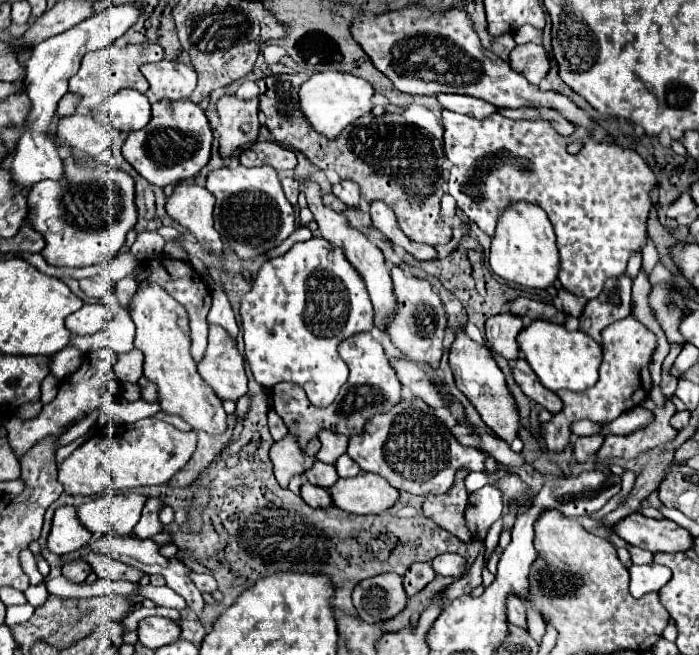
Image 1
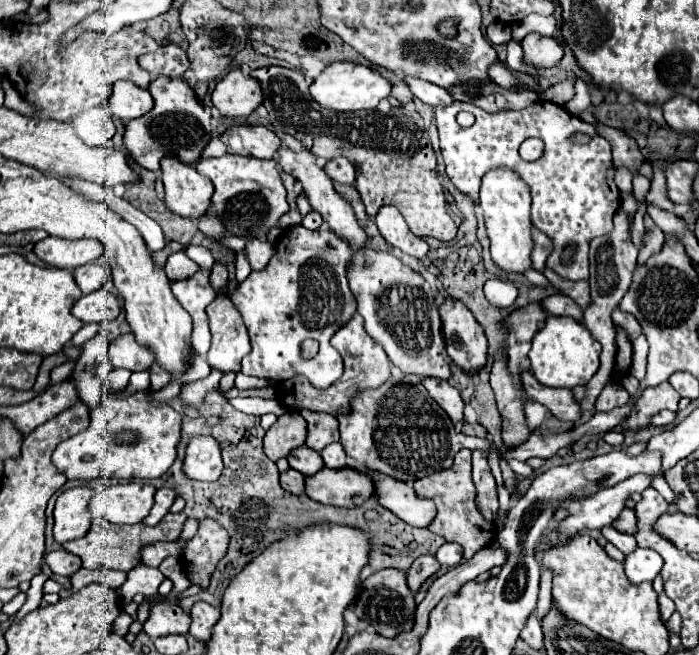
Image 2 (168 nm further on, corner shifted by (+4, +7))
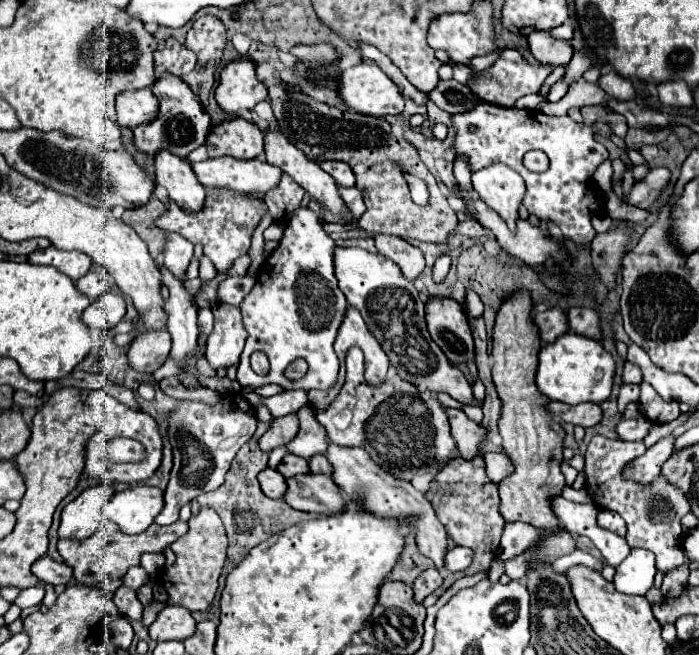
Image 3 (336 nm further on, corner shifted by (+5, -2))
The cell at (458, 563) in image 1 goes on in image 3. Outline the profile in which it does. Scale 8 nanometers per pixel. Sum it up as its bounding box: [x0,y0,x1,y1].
[445,547,473,573]

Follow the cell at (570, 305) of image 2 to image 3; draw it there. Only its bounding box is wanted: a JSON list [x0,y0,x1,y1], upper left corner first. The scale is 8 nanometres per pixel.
[567,307,601,339]

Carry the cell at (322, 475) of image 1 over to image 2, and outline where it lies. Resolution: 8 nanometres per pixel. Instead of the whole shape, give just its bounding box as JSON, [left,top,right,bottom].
[288,446,324,476]

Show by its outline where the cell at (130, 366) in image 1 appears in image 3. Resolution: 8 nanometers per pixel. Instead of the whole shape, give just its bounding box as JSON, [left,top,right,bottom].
[127,333,171,373]

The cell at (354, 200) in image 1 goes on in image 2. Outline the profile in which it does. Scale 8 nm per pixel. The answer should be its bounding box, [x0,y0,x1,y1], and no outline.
[324,156,354,184]

